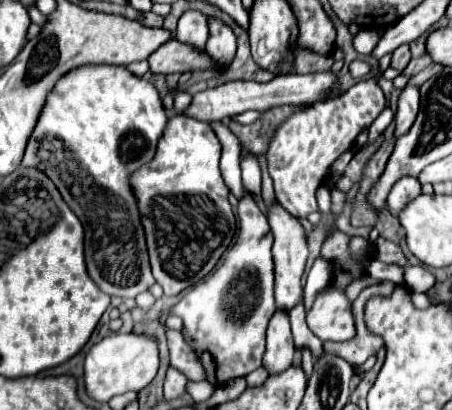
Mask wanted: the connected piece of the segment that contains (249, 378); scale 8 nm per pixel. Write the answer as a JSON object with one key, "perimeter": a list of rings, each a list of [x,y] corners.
{"perimeter":[[[259,367],[246,376],[247,388],[260,386],[269,377],[268,371],[264,367]]]}

